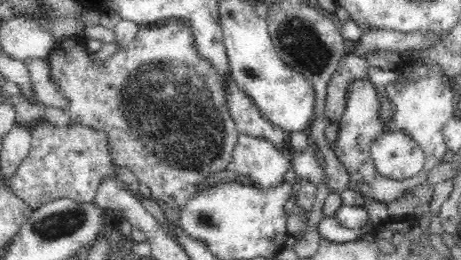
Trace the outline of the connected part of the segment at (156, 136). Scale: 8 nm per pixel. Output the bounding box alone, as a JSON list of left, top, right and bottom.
[46,19,240,210]

